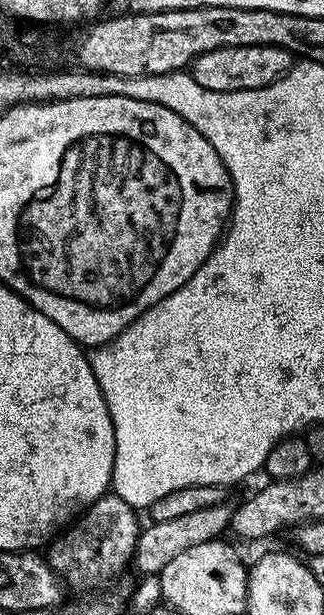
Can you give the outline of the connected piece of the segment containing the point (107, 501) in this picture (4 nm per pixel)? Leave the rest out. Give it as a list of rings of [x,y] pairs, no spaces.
[[[111,493],[103,495],[94,501],[71,525],[63,528],[56,538],[51,540],[46,547],[48,564],[54,568],[57,575],[65,584],[80,587],[83,583],[100,583],[103,579],[112,579],[115,575],[123,573],[133,562],[136,554],[136,542],[142,530],[142,523],[136,520],[137,508],[126,505],[122,497]]]

